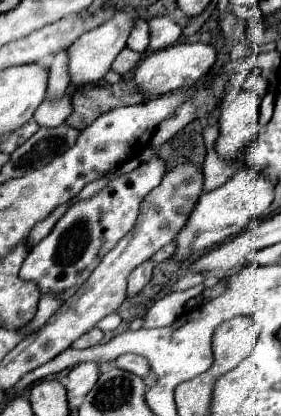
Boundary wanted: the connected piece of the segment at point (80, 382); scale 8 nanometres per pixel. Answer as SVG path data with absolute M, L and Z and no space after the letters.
M83 363L77 365L69 371L69 383L67 383L67 397L77 397L77 395L87 395L93 385L99 379L99 367L97 363Z

